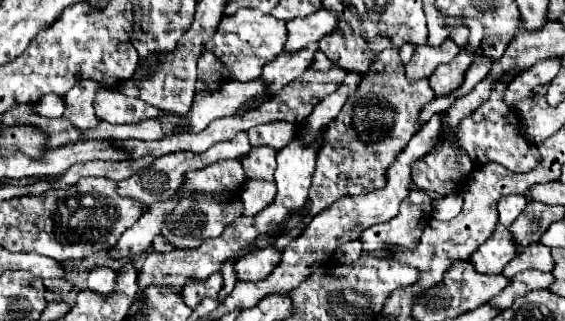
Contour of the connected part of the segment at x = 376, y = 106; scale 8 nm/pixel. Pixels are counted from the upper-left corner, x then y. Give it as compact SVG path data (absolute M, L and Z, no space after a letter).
M384 50L378 54L376 64L362 76L360 86L352 96L348 96L344 110L338 114L336 122L324 134L324 146L316 158L316 172L312 178L312 190L308 202L304 204L304 218L296 228L282 234L272 248L284 250L288 242L308 226L310 218L330 208L336 200L344 196L360 196L372 190L386 186L386 170L396 160L396 156L404 150L410 138L422 128L418 120L420 110L434 100L432 88L428 80L424 82L408 82L404 74L404 66L400 64L398 50Z

